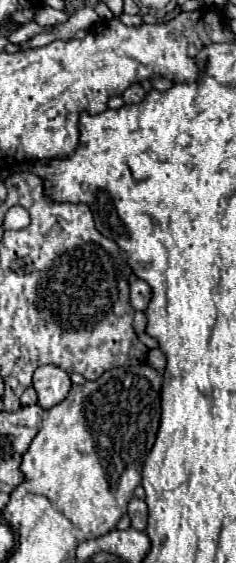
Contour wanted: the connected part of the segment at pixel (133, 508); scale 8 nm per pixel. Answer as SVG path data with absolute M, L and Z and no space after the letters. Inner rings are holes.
M130 499L128 503L128 517L130 517L130 525L138 531L146 529L146 521L148 521L148 507L142 499Z

